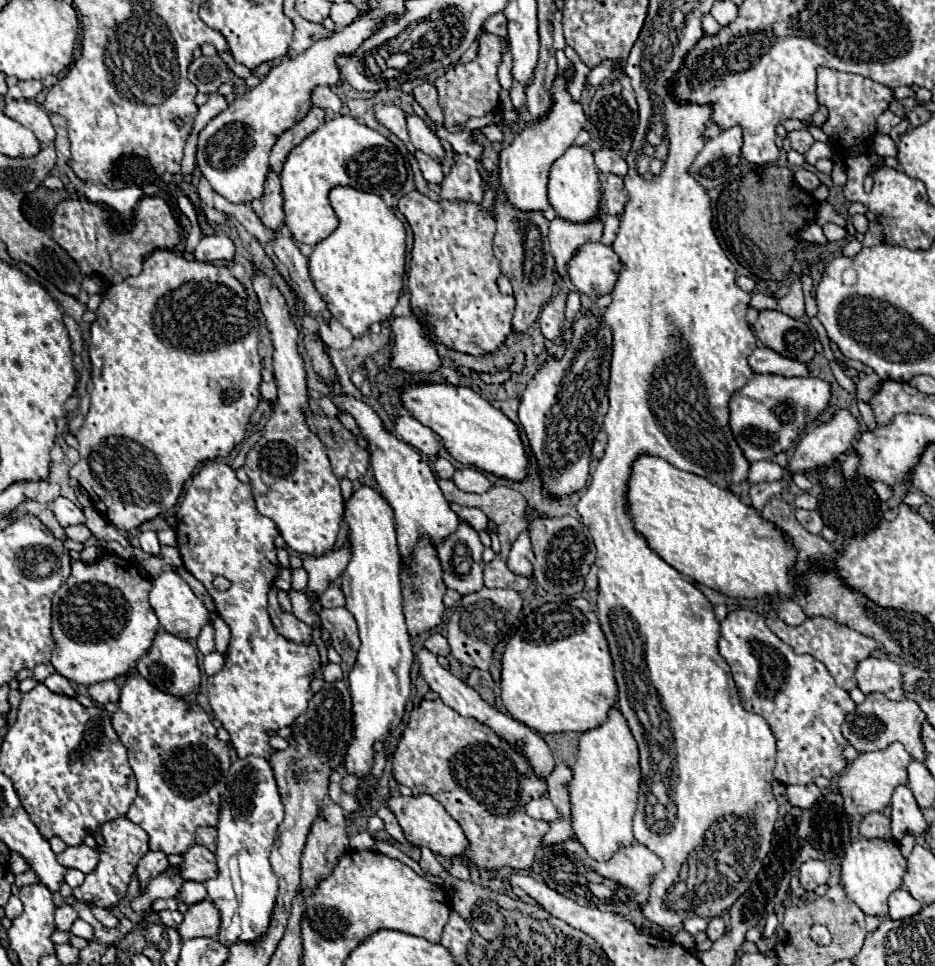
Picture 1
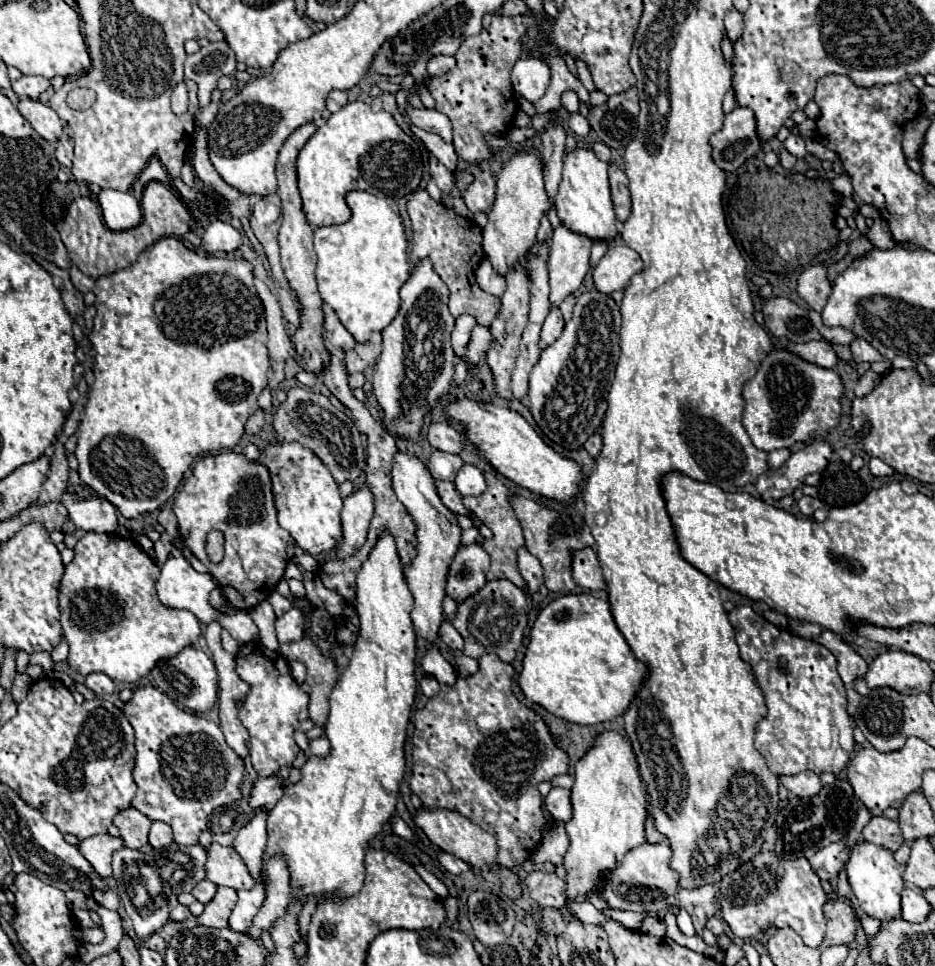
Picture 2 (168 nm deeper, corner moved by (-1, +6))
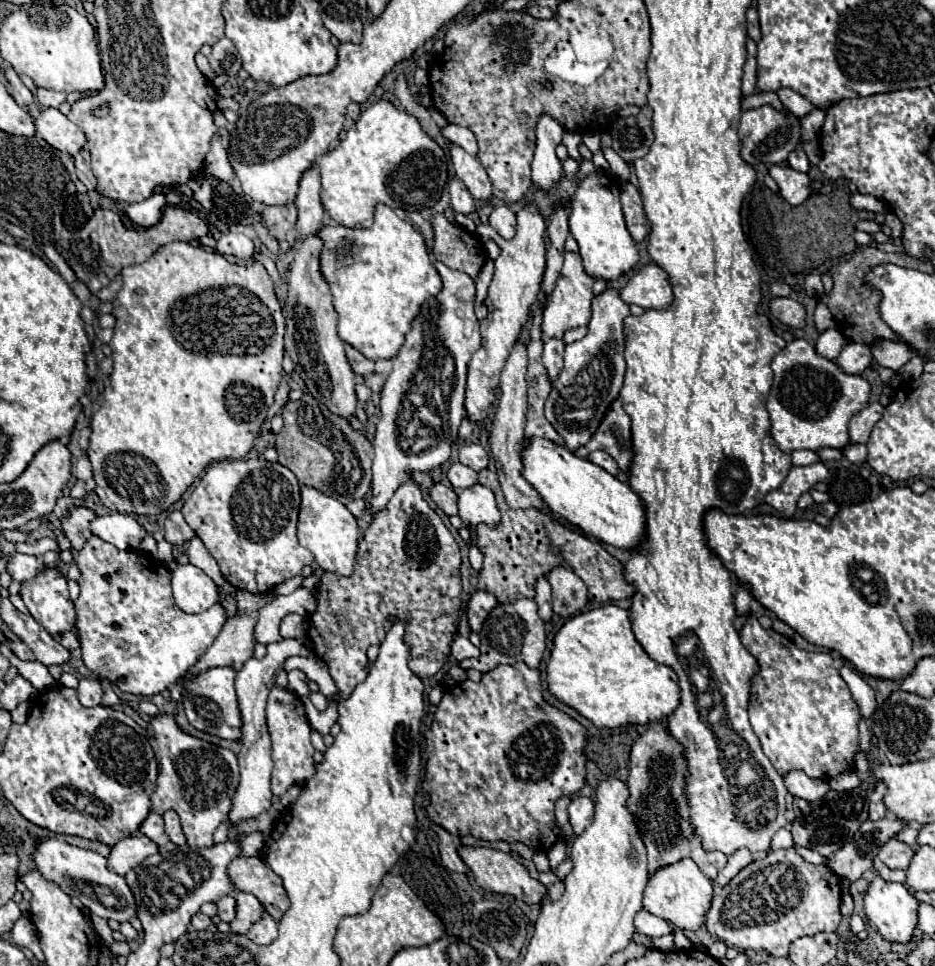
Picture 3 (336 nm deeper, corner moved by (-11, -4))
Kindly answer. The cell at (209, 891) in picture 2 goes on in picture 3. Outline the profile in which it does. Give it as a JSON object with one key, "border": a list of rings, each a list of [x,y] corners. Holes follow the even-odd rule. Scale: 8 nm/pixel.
{"border":[[[225,895],[225,897],[217,903],[217,907],[219,907],[219,917],[221,917],[221,921],[231,923],[231,921],[235,919],[235,899],[233,899],[231,895]]]}

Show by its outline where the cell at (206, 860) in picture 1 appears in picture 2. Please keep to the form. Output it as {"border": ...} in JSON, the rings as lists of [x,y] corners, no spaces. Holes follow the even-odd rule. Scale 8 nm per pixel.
{"border":[[[211,843],[207,847],[207,863],[205,863],[207,879],[215,885],[225,885],[233,889],[251,889],[255,885],[249,875],[245,863],[235,853],[233,847],[223,847],[219,843]]]}

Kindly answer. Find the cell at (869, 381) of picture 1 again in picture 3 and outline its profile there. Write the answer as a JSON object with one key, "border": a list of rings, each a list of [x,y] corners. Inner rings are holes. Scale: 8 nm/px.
{"border":[[[903,341],[873,343],[871,350],[876,362],[881,367],[890,368],[894,371],[898,371],[903,366],[903,363],[907,363],[915,355],[915,351]]]}

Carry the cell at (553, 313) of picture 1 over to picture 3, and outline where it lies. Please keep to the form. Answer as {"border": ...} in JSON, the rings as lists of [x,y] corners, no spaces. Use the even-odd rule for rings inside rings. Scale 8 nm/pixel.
{"border":[[[551,339],[545,343],[543,365],[547,369],[547,377],[551,383],[555,383],[555,379],[559,377],[559,371],[563,369],[563,349],[565,349],[563,339]]]}

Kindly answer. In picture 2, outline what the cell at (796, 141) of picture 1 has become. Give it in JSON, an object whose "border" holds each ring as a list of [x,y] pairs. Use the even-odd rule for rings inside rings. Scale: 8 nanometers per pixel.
{"border":[[[789,135],[787,137],[787,141],[785,141],[785,149],[789,151],[789,153],[793,153],[795,157],[805,157],[807,155],[807,149],[805,149],[805,141],[803,141],[803,137],[801,135]]]}

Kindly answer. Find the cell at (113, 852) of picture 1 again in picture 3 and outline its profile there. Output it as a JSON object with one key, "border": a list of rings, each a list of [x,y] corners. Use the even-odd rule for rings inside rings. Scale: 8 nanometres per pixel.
{"border":[[[149,813],[149,817],[143,821],[143,825],[141,825],[141,829],[139,829],[143,835],[147,835],[151,841],[155,841],[155,843],[159,843],[159,847],[163,847],[167,841],[169,841],[169,837],[167,837],[167,833],[165,833],[165,827],[163,827],[163,817],[161,815],[157,815],[157,813]]]}

